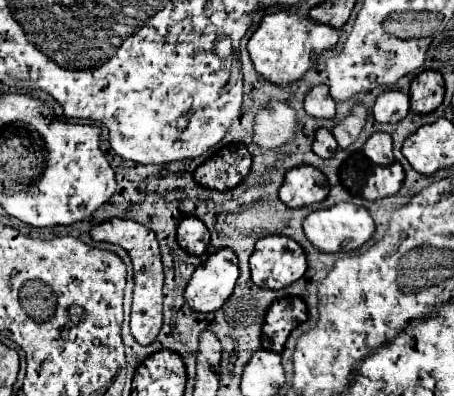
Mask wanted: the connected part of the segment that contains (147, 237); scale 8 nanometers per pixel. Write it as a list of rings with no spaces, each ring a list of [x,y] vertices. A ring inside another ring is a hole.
[[[108,219],[100,225],[94,225],[90,229],[90,237],[94,241],[116,243],[128,251],[132,265],[134,265],[134,283],[136,283],[130,329],[138,343],[142,343],[142,345],[152,343],[162,327],[162,285],[164,285],[164,269],[162,269],[162,261],[160,261],[156,235],[132,219]]]

